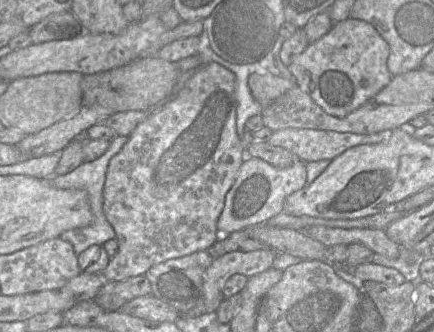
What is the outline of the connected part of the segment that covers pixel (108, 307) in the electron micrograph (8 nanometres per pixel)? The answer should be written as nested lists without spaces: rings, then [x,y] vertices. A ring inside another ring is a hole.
[[[145,275],[121,281],[106,281],[98,290],[94,301],[106,312],[119,311],[128,301],[152,294],[152,287]]]

